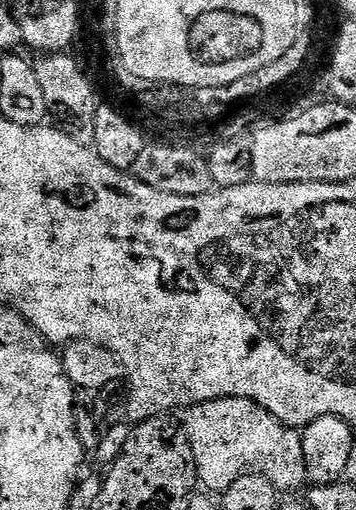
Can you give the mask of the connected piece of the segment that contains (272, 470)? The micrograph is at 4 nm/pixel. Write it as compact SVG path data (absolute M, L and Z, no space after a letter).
M216 398L203 402L192 411L187 421L189 439L193 445L193 455L197 461L197 477L206 491L224 492L228 486L235 484L244 474L256 472L265 475L273 482L279 492L297 490L307 482L305 461L303 460L303 444L301 435L292 426L280 422L271 412L267 412L258 402L246 398Z

